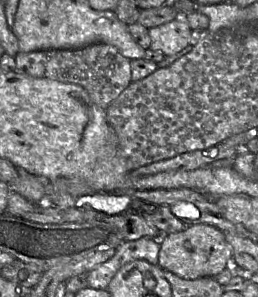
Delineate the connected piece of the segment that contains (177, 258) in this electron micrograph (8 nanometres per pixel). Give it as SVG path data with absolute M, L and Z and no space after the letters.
M187 224L184 230L162 235L158 253L158 266L180 278L195 280L203 277L215 277L227 266L232 265L232 249L225 234L208 224Z

